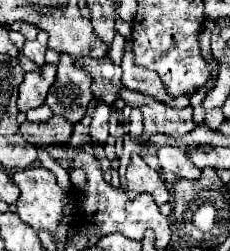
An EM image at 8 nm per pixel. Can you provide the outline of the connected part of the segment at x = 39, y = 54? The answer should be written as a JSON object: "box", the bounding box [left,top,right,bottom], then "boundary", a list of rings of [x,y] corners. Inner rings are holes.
{"box":[23,32,47,66],"boundary":[[[39,32],[35,40],[25,42],[23,56],[31,58],[37,66],[43,66],[45,64],[45,50],[47,50],[47,32]]]}

